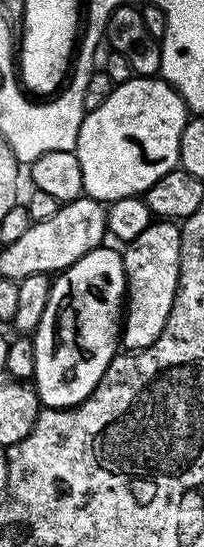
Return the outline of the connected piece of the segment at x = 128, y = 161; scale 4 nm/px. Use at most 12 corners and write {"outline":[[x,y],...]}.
{"outline":[[117,83],[83,117],[85,197],[145,195],[178,166],[186,101]]}

